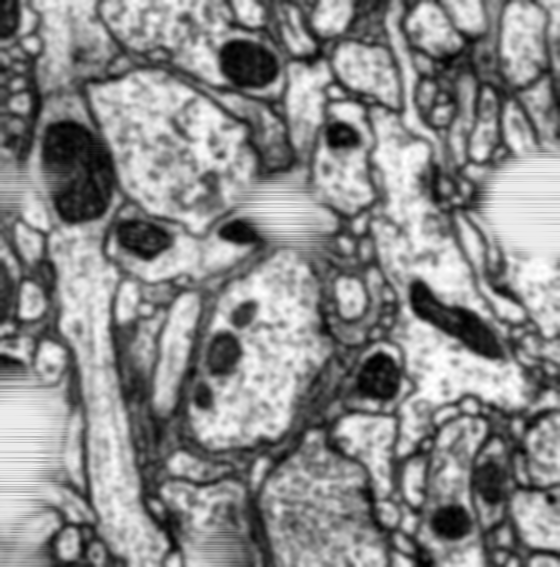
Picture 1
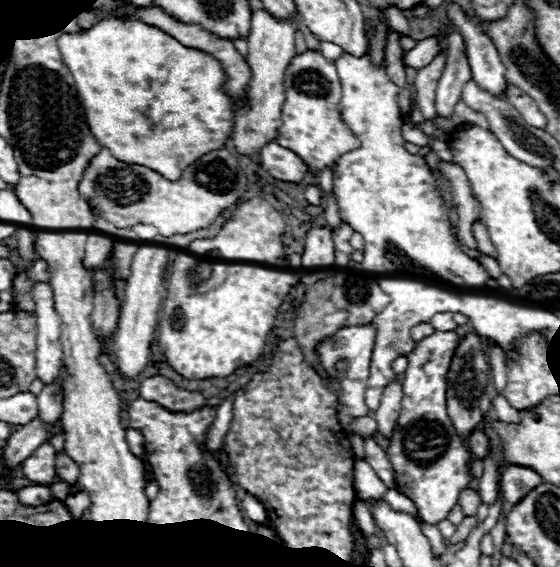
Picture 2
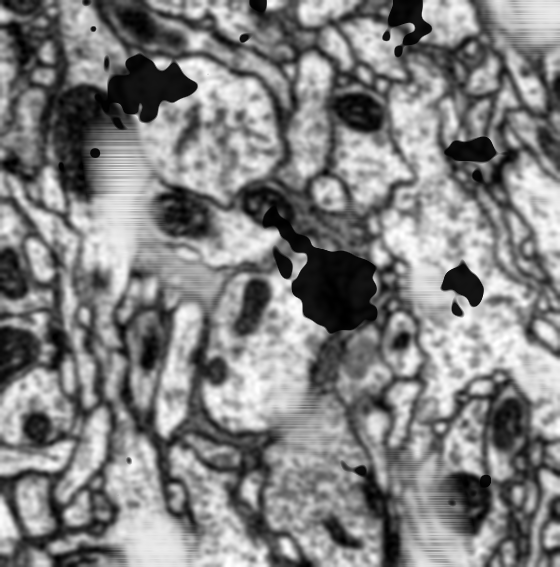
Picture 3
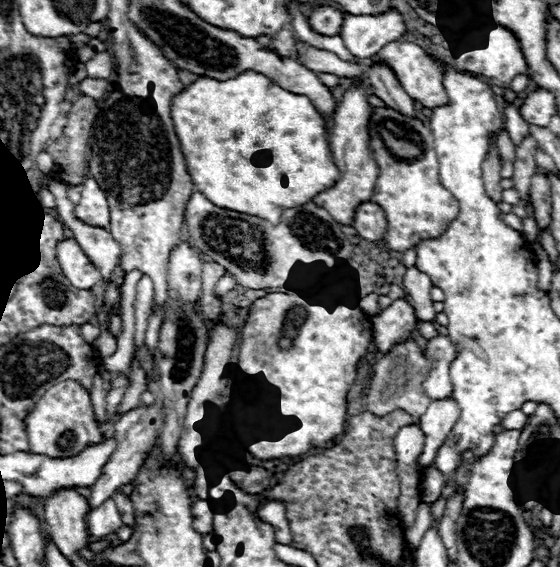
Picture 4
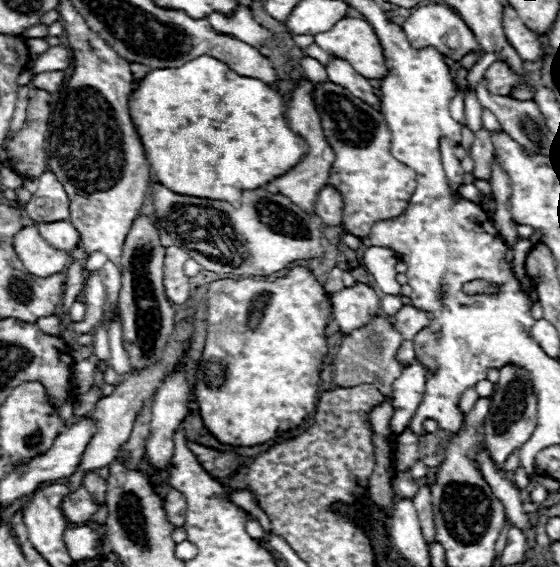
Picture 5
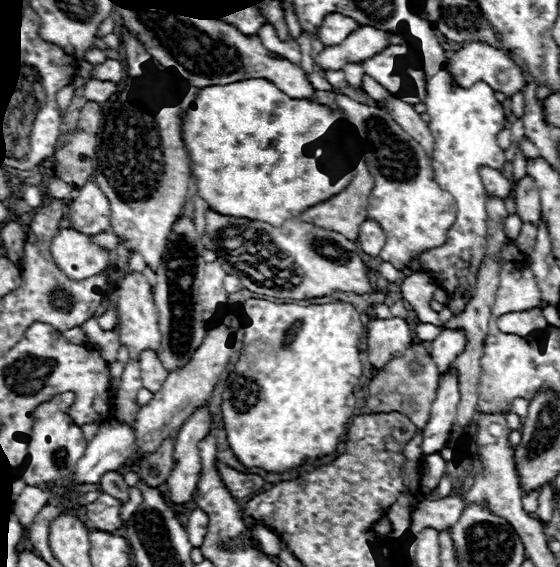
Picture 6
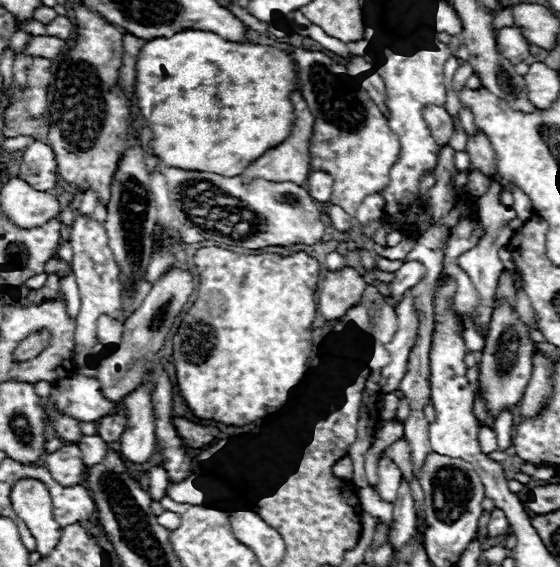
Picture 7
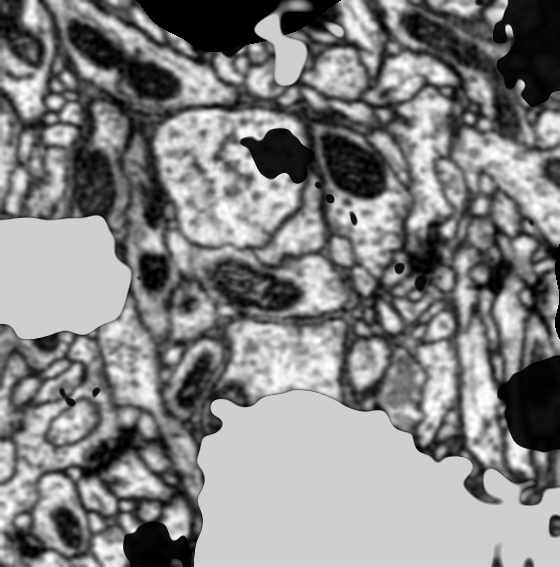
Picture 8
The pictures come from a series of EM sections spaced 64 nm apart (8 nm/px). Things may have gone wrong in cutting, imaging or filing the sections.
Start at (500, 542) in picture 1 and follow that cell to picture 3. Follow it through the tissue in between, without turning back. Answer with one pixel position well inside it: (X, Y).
(517, 494)

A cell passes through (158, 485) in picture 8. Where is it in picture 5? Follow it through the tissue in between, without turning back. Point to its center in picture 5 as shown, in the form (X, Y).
(62, 459)

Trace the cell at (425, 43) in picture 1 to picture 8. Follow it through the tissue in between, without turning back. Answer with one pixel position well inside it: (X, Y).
(403, 76)

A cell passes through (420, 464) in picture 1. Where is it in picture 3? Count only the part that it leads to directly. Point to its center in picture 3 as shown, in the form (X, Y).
(426, 472)

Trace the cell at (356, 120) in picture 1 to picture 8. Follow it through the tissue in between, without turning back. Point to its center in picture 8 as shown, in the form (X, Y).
(366, 202)

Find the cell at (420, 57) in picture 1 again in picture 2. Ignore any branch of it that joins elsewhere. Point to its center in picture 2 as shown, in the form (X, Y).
(396, 20)

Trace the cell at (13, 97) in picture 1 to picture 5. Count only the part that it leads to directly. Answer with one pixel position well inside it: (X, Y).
(50, 81)

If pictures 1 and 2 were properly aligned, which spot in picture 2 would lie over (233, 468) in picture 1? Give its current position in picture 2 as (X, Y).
(206, 390)

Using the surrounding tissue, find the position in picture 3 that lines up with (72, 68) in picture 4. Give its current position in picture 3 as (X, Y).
(24, 60)

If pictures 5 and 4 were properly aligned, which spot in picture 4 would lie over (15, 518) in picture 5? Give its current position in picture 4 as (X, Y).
(41, 525)

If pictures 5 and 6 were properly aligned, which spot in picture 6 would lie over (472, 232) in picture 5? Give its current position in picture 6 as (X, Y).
(511, 266)

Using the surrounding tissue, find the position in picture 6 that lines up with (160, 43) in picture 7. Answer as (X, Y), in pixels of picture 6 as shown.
(216, 95)

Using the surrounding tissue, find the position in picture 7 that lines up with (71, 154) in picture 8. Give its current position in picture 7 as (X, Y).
(60, 71)

